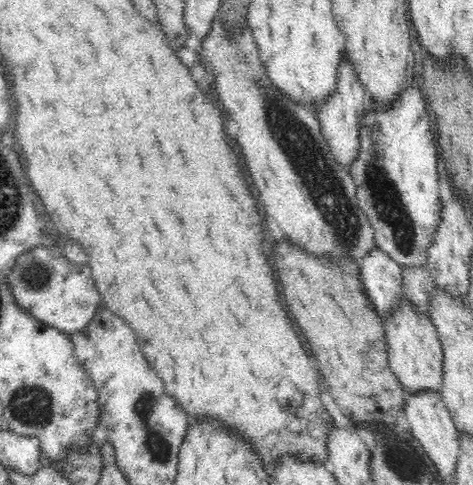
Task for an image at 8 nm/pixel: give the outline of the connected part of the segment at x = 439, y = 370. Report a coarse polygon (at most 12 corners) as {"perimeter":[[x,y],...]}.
{"perimeter":[[405,296],[385,318],[390,368],[406,394],[440,393],[443,348]]}

